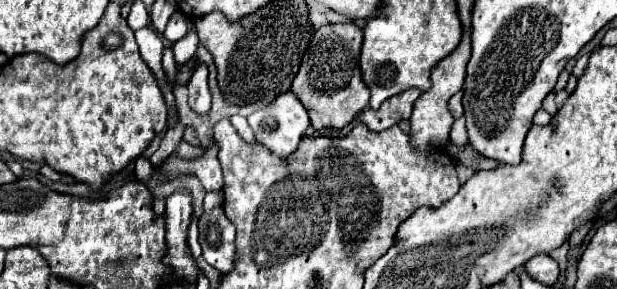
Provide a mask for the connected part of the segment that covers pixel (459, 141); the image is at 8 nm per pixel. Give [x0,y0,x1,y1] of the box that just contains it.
[449,117,469,147]

